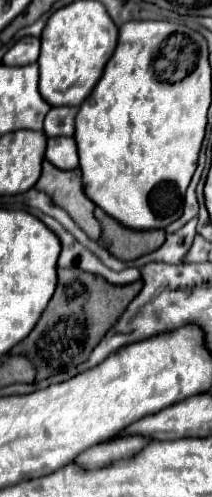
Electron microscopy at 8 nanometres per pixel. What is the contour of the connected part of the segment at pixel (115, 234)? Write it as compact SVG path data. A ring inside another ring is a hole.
M95 209L95 219L99 219L99 225L103 229L97 243L121 261L139 259L141 255L147 255L147 253L159 249L165 241L163 229L133 231L133 229L123 227L121 223L117 223L113 217L109 217L101 209Z

